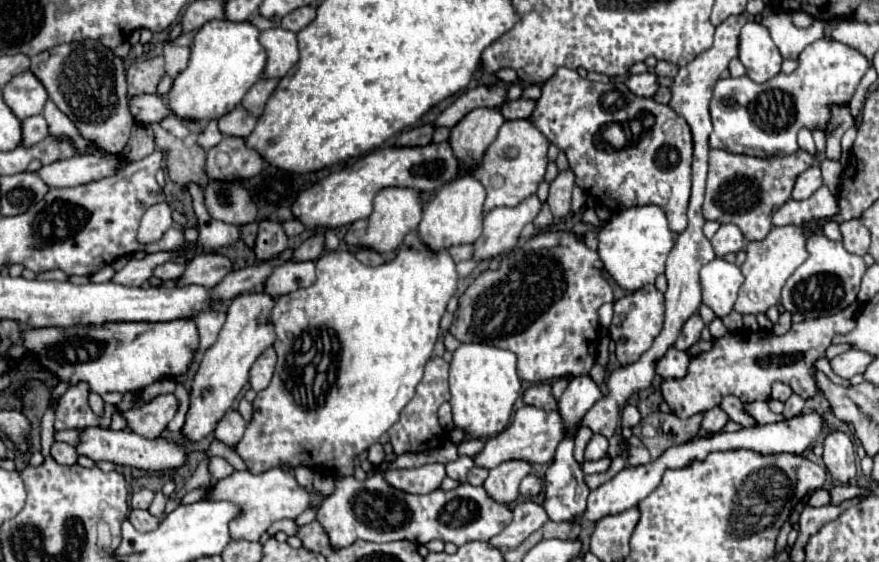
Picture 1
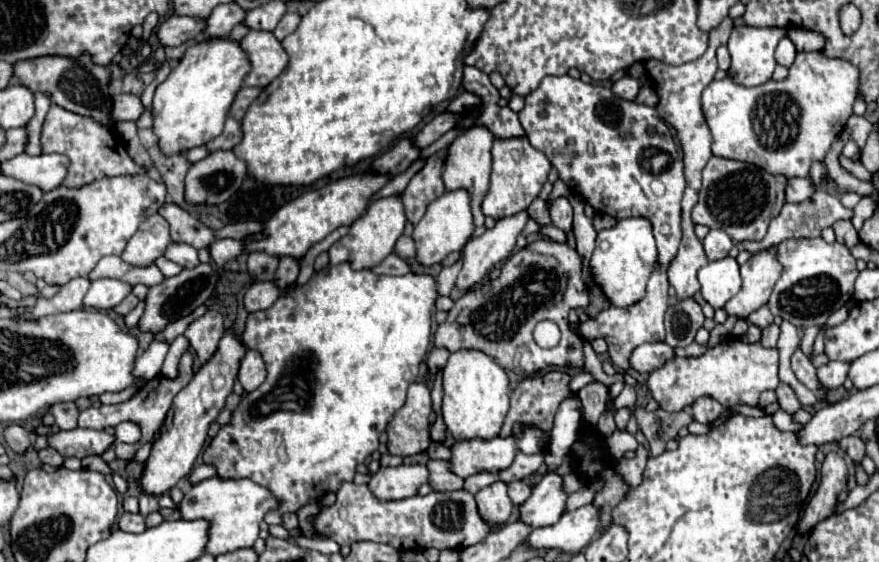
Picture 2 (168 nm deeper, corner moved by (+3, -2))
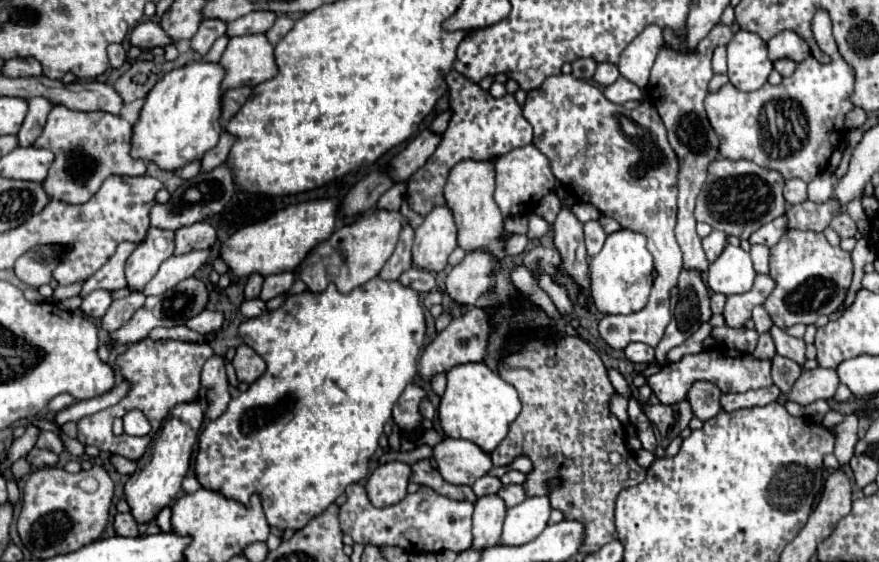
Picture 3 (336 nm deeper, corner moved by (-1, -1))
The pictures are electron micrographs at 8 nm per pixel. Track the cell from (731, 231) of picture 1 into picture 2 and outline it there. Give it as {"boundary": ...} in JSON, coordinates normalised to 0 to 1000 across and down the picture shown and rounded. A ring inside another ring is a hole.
{"boundary":[[[808,409],[805,420],[799,427],[799,434],[801,434],[801,448],[803,448],[805,463],[826,459],[830,441],[835,438],[835,431],[830,427],[830,420],[824,409]]]}

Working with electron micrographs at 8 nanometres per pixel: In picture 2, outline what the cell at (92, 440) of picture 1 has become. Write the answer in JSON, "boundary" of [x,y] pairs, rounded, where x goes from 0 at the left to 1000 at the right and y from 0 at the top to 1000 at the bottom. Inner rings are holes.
{"boundary":[[[84,762],[84,765],[66,765],[55,776],[55,794],[66,801],[73,815],[75,811],[105,811],[105,808],[116,808],[123,790],[130,786],[130,776],[116,769],[116,765],[96,765],[96,762]]]}

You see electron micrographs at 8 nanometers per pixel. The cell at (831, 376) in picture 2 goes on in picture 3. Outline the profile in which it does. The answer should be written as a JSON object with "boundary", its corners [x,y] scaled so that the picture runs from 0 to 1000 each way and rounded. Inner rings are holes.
{"boundary":[[[928,653],[924,660],[912,660],[910,674],[906,678],[906,689],[901,692],[901,703],[887,703],[885,714],[906,714],[910,721],[919,721],[931,710],[947,710],[951,703],[953,685],[956,674],[951,657]]]}

